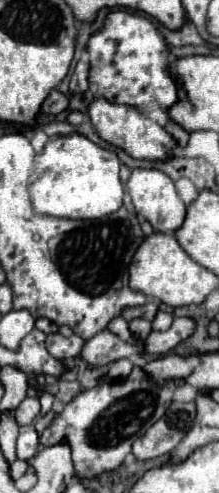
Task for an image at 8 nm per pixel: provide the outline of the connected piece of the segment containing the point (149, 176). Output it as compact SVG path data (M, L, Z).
M135 168L131 172L131 178L127 182L127 190L131 194L133 206L139 216L143 216L155 232L175 232L183 226L185 216L187 216L187 206L179 198L175 190L176 180L171 180L167 174L155 168Z

